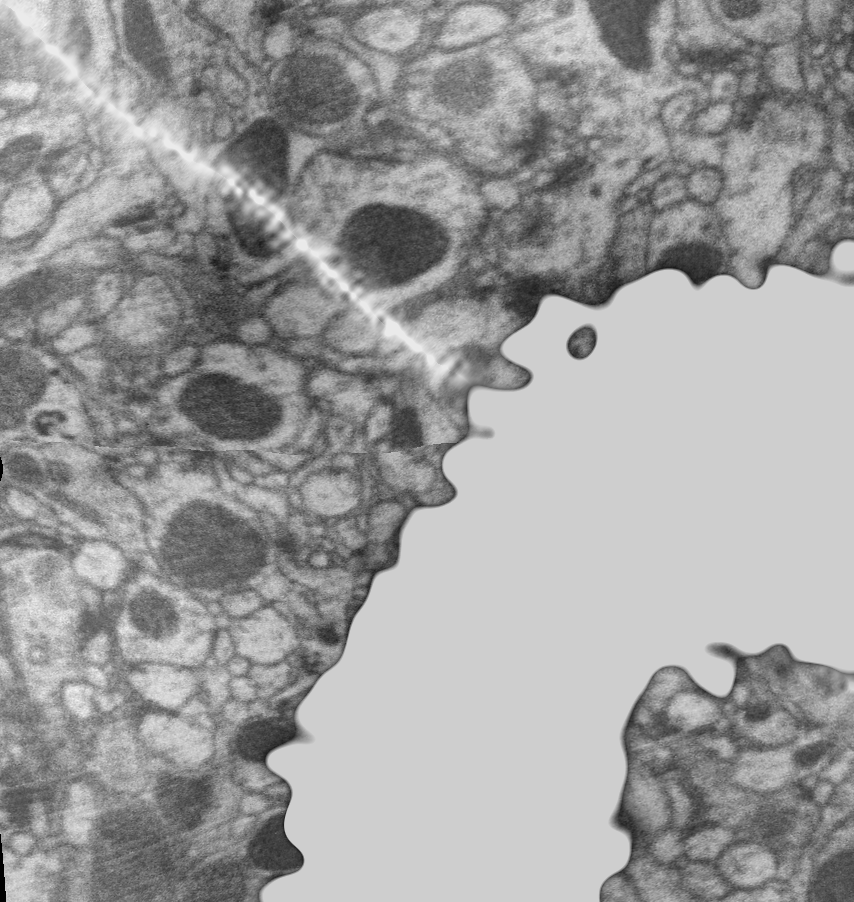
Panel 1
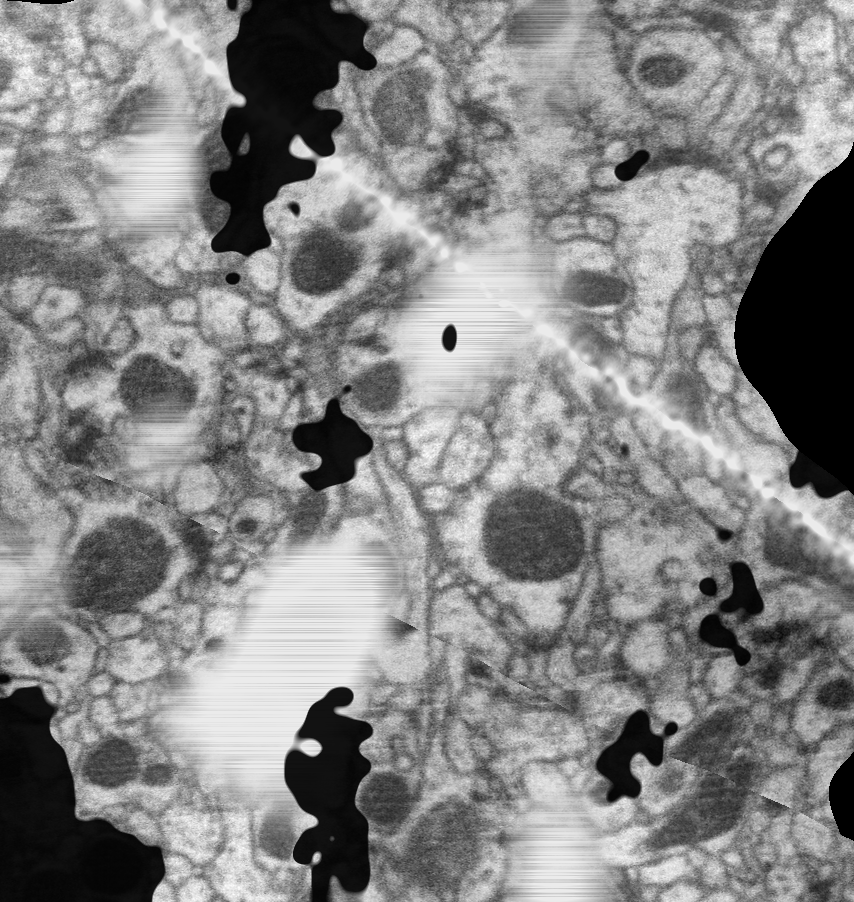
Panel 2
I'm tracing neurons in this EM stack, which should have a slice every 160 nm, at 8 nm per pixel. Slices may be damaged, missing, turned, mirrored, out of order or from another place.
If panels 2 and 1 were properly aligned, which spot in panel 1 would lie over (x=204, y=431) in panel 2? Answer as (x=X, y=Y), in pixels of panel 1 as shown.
(x=291, y=444)

